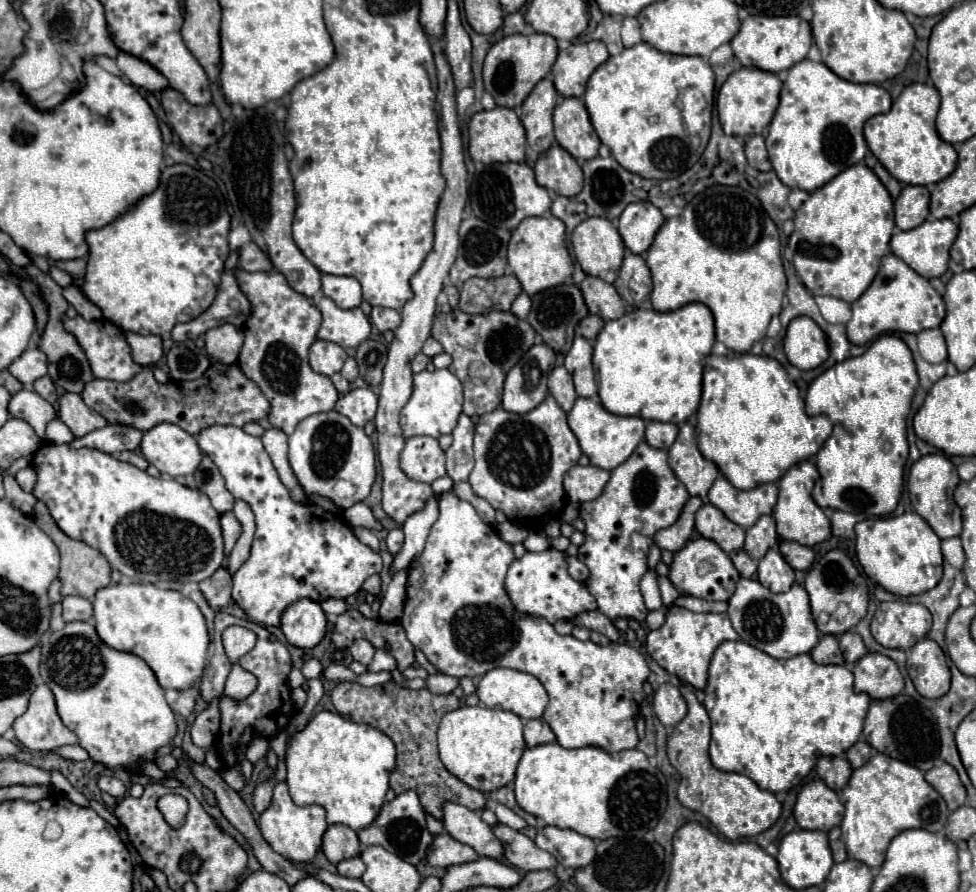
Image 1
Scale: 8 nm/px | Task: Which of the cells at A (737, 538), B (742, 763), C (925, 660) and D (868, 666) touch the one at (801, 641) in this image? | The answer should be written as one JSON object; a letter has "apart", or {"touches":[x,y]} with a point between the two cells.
{"A":"apart","B":{"touches":[768,653]},"C":"apart","D":"apart"}

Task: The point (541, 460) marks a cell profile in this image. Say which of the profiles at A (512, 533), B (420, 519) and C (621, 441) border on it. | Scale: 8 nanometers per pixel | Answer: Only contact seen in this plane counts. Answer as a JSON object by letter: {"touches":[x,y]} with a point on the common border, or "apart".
{"A":{"touches":[517,524]},"B":"apart","C":{"touches":[573,433]}}

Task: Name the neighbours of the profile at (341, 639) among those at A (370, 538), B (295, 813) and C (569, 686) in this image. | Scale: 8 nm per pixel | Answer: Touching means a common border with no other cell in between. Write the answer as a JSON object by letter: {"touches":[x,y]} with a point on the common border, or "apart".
{"A":"apart","B":"apart","C":{"touches":[406,635]}}

